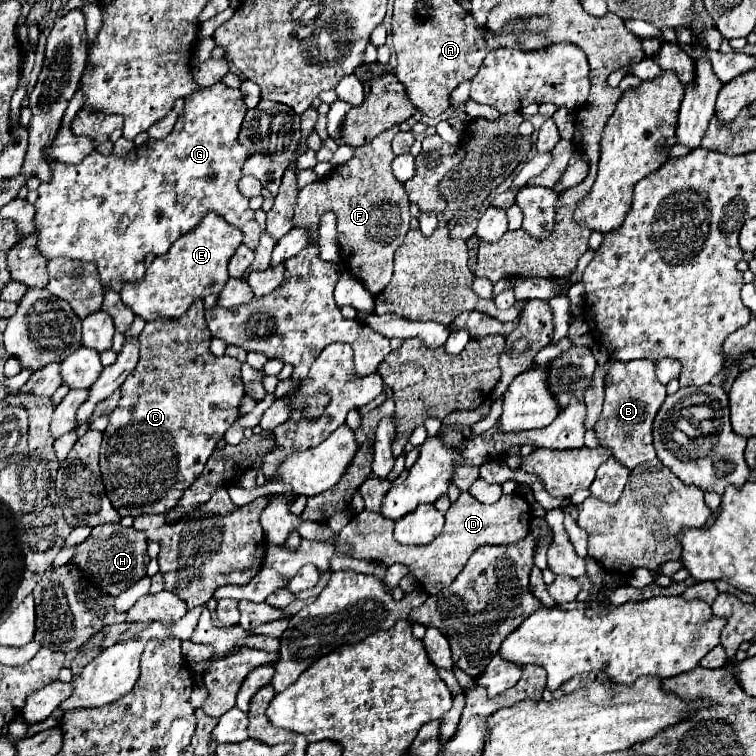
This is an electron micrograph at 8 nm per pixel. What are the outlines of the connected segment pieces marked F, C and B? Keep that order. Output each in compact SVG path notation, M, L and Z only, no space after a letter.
M398 125L386 129L384 133L376 135L372 143L358 147L354 151L354 157L348 159L344 165L332 169L330 175L302 187L292 217L292 225L308 229L310 243L318 245L320 217L326 211L332 211L336 215L340 253L346 259L348 271L374 297L380 295L390 283L394 251L402 245L410 229L410 201L404 185L396 181L390 169L390 163L394 159L390 141L398 131Z
M196 301L180 321L148 321L142 329L140 361L120 387L122 397L118 407L110 413L108 427L100 449L100 469L108 499L118 513L160 515L170 511L180 495L202 473L216 443L228 427L240 417L240 401L244 397L244 383L240 379L240 361L232 357L216 357L210 353L210 333L204 321L204 303Z
M636 359L610 363L604 391L604 411L600 415L600 421L594 425L600 445L610 447L612 455L628 469L654 459L656 451L652 447L652 421L666 397L666 387L658 383L654 375L654 361Z

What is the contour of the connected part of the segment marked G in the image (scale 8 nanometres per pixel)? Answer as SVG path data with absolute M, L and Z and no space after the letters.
M224 83L198 89L186 97L184 113L178 117L172 133L162 141L146 141L144 147L134 147L126 157L102 155L98 151L90 153L82 163L50 163L52 179L48 183L40 183L38 201L36 201L36 235L40 253L46 259L68 257L90 261L98 267L100 281L104 285L104 305L106 311L114 319L114 327L120 333L126 333L134 321L134 313L122 303L120 295L108 287L112 281L120 283L136 283L144 277L144 257L148 253L164 255L168 247L194 229L206 211L214 211L226 221L234 221L234 227L242 229L246 243L250 249L258 245L260 225L254 219L254 211L248 207L248 199L238 191L238 179L242 177L242 163L248 157L248 151L238 145L236 137L246 113L246 105L242 101L242 93L238 89L230 89Z

